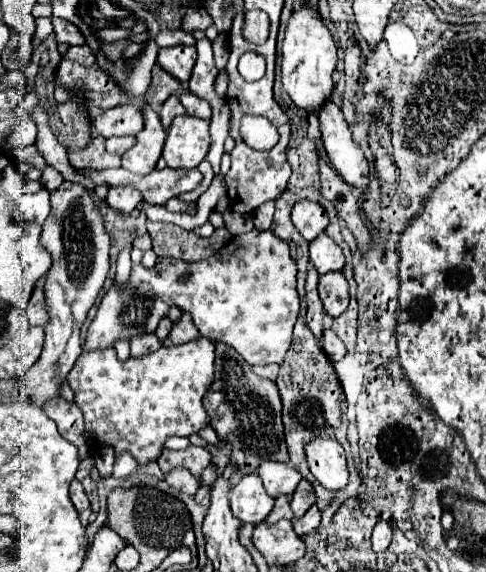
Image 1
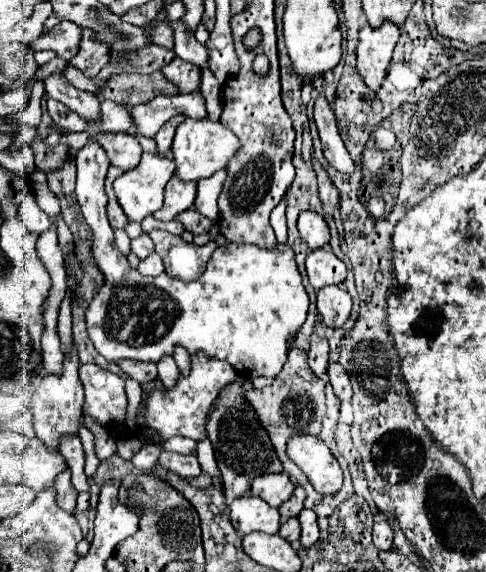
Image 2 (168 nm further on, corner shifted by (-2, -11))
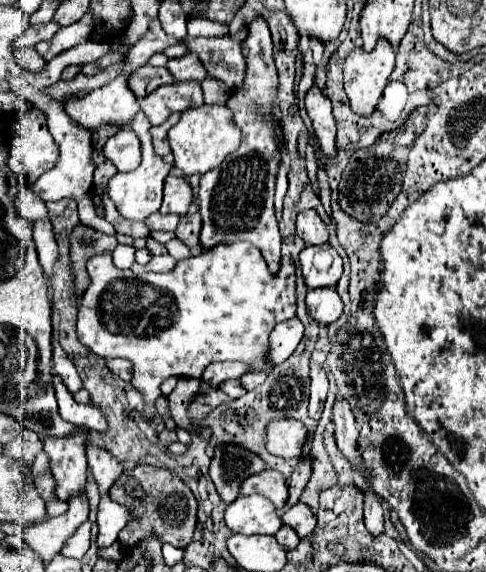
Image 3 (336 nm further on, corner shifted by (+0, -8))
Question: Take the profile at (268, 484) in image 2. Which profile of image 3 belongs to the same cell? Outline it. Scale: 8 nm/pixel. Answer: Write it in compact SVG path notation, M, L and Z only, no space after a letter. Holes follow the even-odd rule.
M265 469L261 471L259 475L253 475L253 477L247 477L241 485L241 493L243 495L251 495L251 493L257 493L257 495L263 495L267 497L277 509L285 507L287 503L287 481L285 477L275 471L275 469Z

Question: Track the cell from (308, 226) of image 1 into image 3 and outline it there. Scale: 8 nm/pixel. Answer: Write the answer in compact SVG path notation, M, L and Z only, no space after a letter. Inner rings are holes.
M307 209L297 215L297 235L305 241L305 245L323 245L329 239L327 225L315 209Z

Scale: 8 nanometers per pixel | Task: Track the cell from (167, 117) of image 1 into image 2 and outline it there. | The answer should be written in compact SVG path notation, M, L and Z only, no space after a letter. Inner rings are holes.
M173 116L157 134L155 134L155 144L157 144L157 152L161 156L167 156L169 150L171 150L171 140L173 140L173 134L175 134L175 128L177 124L181 124L185 120L185 116Z

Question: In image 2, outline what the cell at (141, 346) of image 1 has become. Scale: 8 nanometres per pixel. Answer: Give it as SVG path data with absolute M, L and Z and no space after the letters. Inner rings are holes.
M121 360L117 362L119 368L131 376L133 380L137 380L139 384L147 384L157 380L157 366L153 362L133 362L133 360Z

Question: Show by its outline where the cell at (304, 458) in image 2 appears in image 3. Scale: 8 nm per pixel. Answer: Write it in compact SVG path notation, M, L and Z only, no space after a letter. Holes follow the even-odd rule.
M295 419L273 421L267 429L267 451L283 459L299 461L303 457L305 443L309 439L307 427Z

